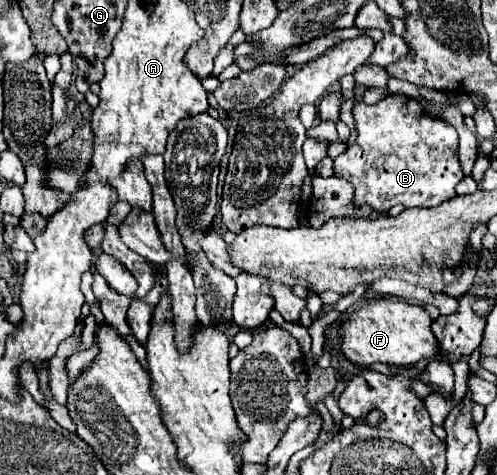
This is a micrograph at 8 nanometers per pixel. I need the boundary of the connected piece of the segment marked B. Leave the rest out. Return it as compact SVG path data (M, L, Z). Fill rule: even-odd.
M388 94L372 106L360 102L352 114L358 138L334 160L334 174L352 182L358 206L368 204L374 210L386 210L396 204L434 208L456 196L454 188L464 174L458 162L458 134L454 126L432 118L418 100L402 94Z

